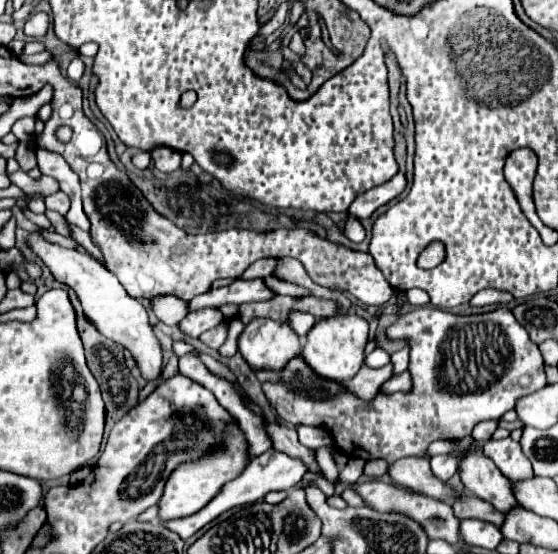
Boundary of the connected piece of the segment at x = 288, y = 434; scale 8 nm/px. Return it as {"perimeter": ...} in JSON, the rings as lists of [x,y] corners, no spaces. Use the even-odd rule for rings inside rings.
{"perimeter":[[[267,422],[267,432],[271,434],[271,440],[273,440],[273,448],[279,450],[279,452],[285,452],[289,454],[291,458],[299,458],[309,472],[315,472],[315,474],[321,474],[321,468],[315,460],[315,454],[313,450],[309,450],[307,446],[303,446],[299,440],[297,440],[297,432],[295,428],[285,428],[285,426],[277,426],[277,424],[269,424]]]}

